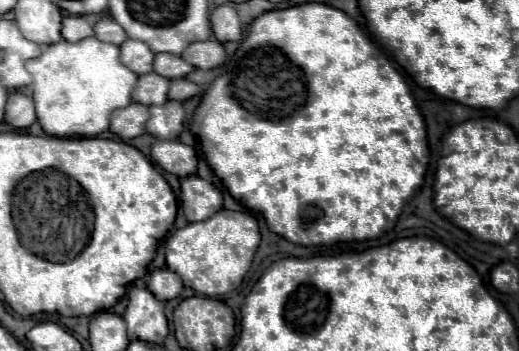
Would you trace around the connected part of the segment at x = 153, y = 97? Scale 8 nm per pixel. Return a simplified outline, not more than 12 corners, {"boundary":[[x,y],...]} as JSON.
{"boundary":[[157,73],[141,75],[133,101],[163,105],[169,81]]}

